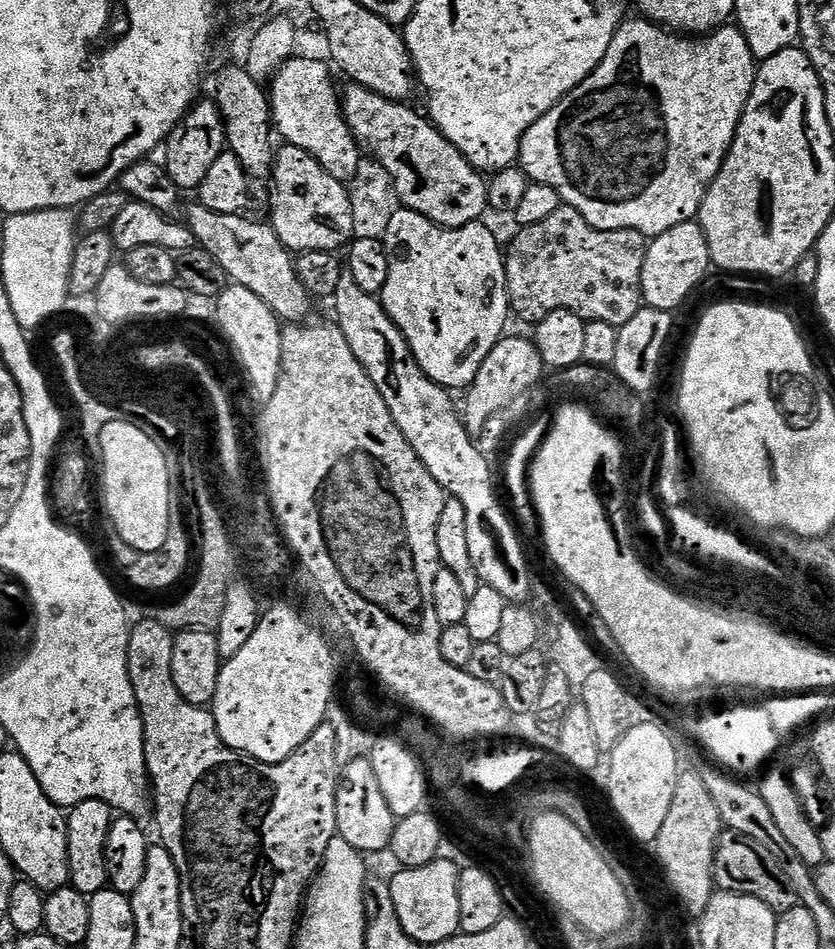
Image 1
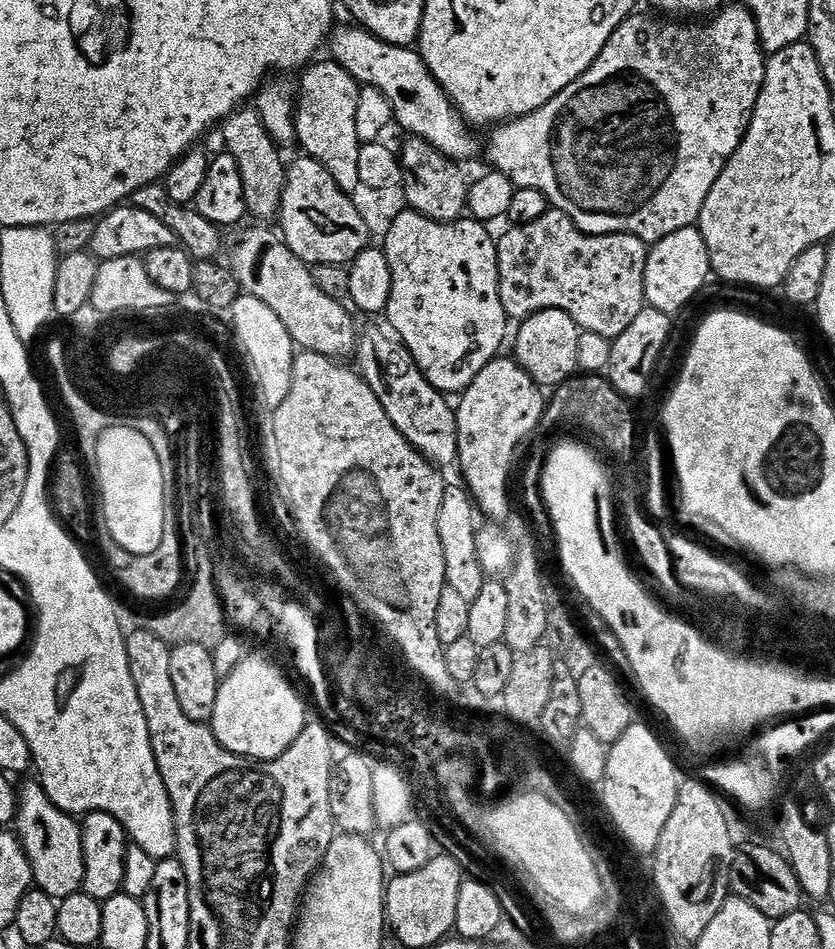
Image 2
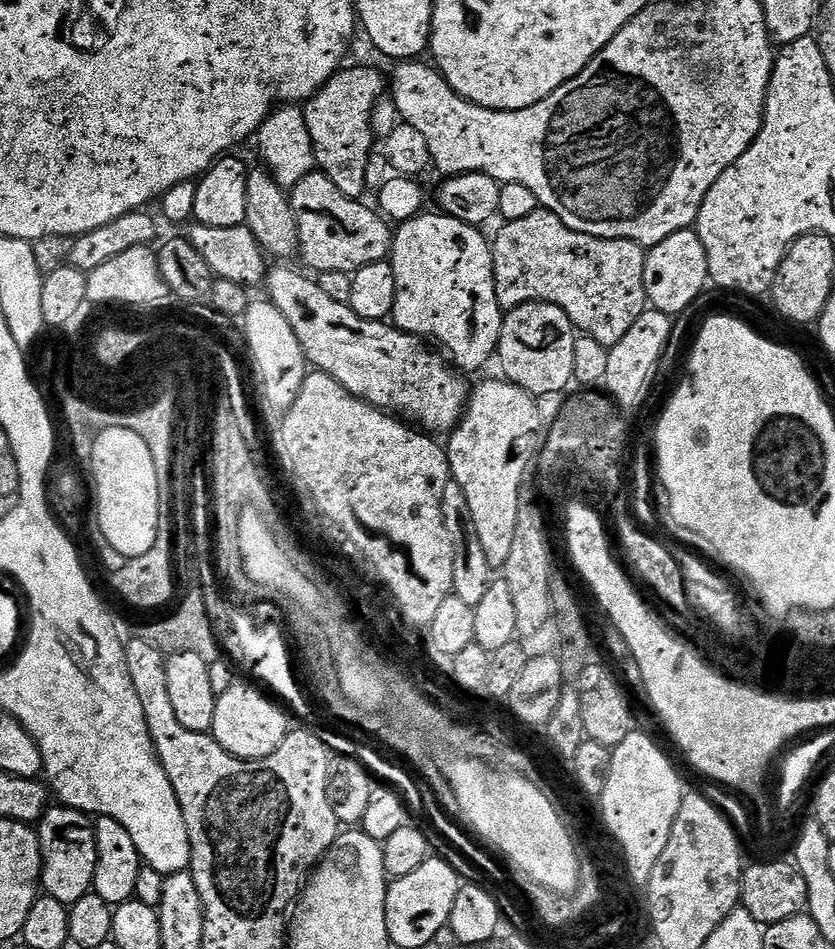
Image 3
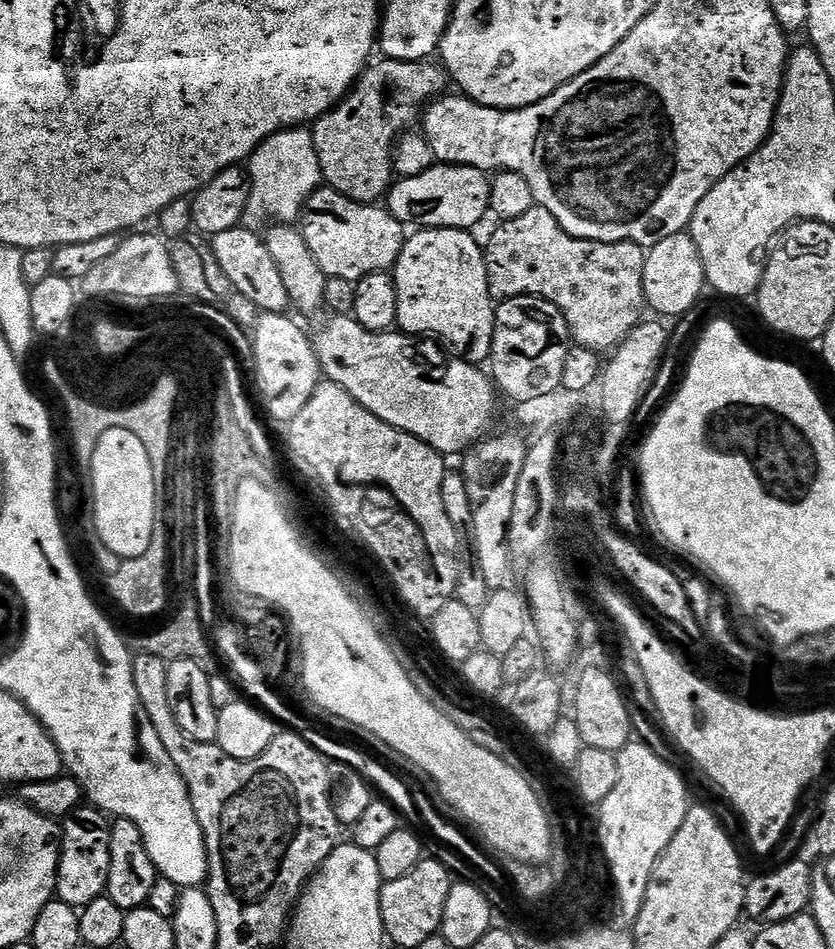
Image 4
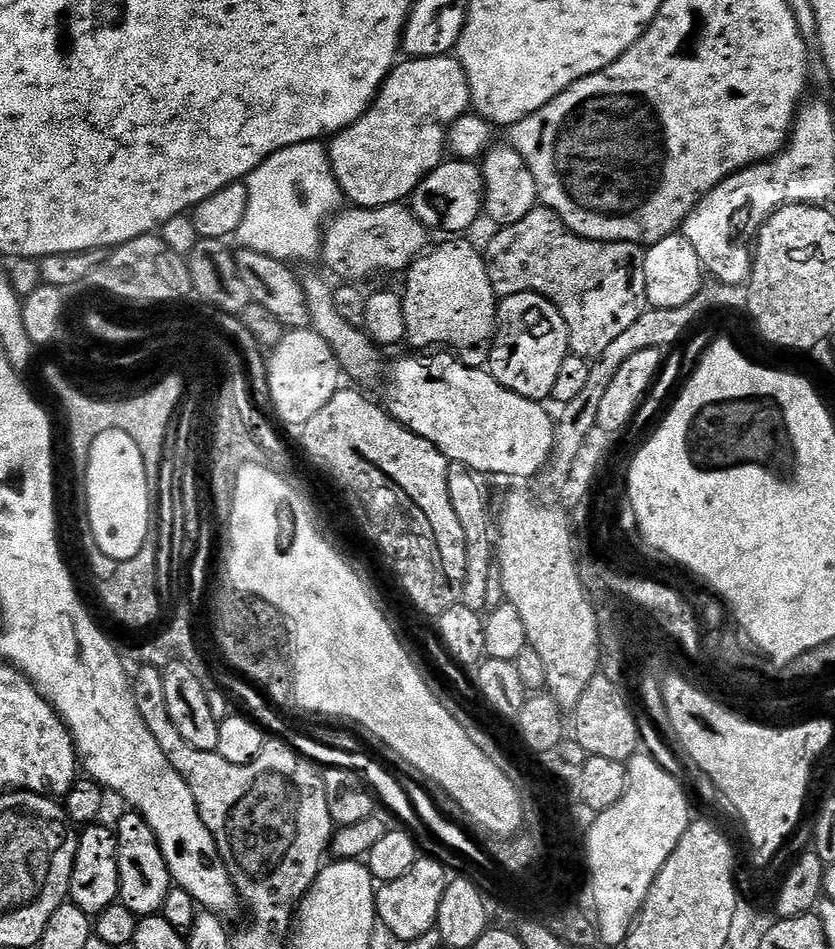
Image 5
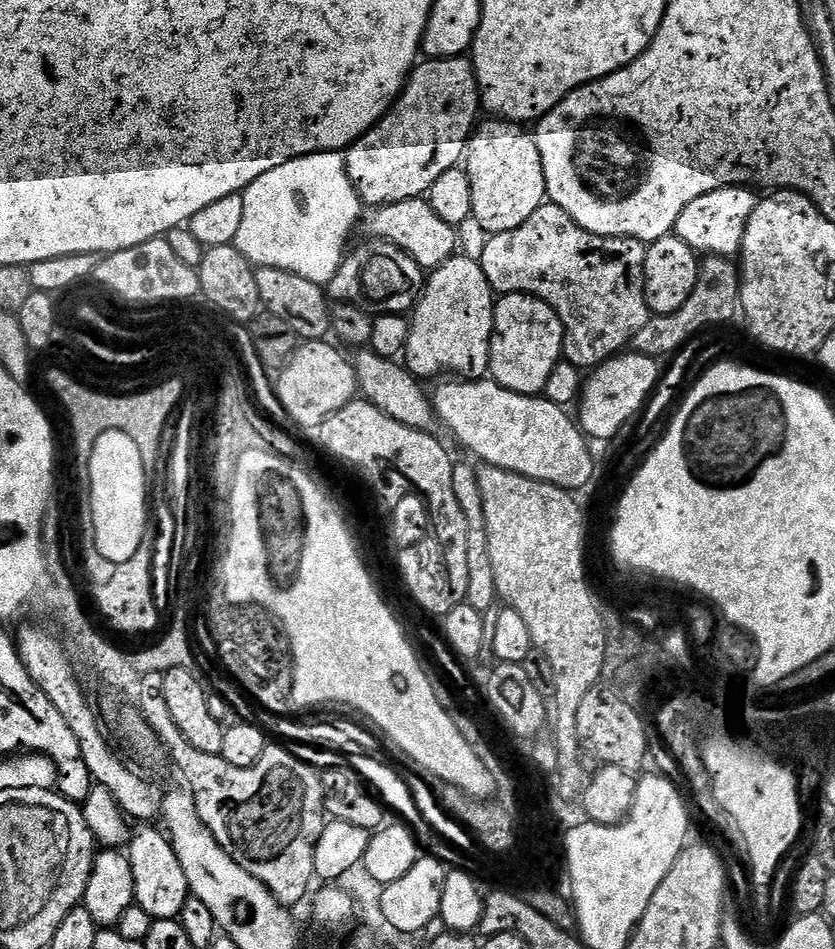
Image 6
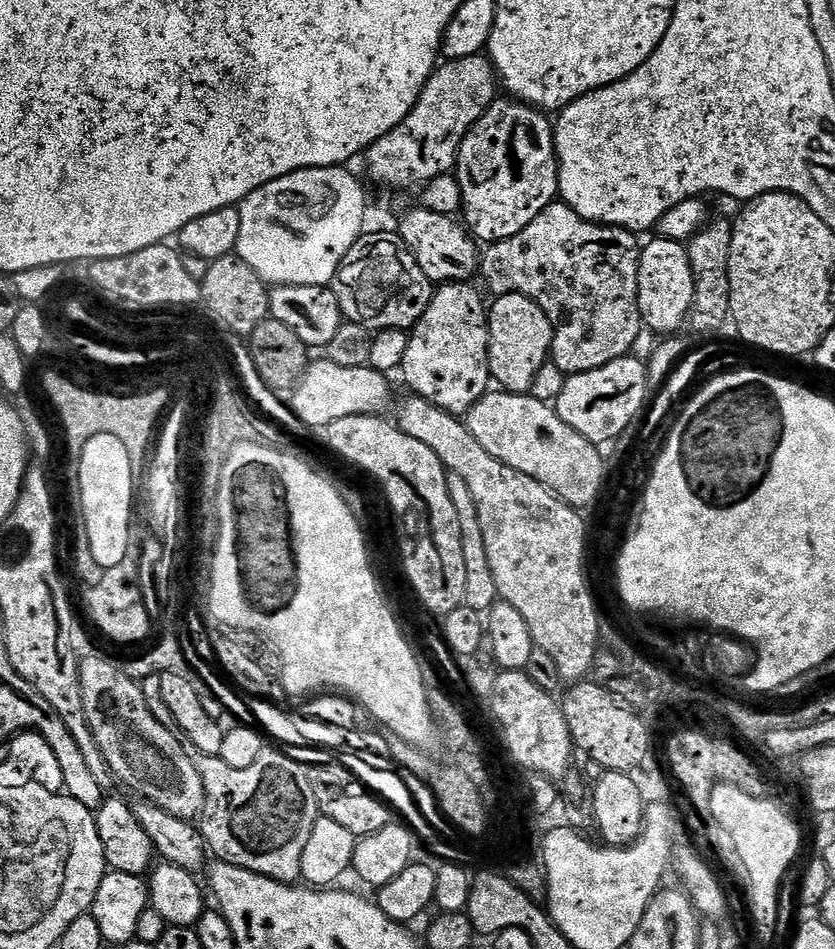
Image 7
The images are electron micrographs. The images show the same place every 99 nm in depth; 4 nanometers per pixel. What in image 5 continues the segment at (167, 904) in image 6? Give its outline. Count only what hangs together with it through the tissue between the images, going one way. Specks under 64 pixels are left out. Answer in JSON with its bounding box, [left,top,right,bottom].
[114,810,174,917]

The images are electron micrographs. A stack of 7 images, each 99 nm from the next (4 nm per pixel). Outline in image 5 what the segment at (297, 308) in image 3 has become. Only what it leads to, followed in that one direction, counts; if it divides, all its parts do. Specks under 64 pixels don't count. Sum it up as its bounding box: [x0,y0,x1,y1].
[386,356,556,477]

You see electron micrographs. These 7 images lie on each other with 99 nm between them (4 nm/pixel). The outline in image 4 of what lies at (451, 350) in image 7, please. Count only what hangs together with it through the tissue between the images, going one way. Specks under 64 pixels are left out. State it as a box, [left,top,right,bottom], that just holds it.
[394,228,496,365]

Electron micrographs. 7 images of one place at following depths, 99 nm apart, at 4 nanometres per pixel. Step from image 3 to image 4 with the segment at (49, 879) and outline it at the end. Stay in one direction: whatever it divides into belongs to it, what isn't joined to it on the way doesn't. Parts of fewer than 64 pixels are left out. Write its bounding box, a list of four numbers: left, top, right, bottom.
[56,806,112,910]

